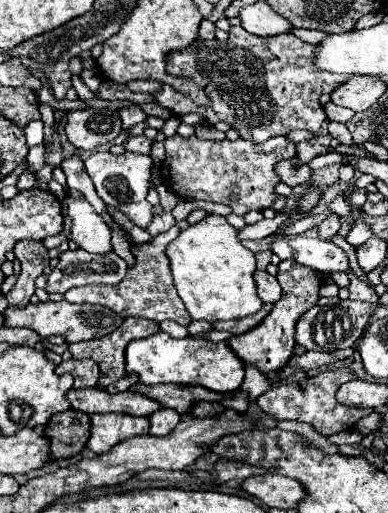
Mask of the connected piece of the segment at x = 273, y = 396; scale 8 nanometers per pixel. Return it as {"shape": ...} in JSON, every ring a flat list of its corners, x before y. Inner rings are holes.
{"shape":[[338,367,338,369,328,369,328,371,322,371,314,377,308,377,306,381,300,381,296,385,288,385,288,383,282,383,282,385,272,385,266,393,262,393,258,397,258,407,276,417,276,419,294,419,294,421,300,421,300,423,308,423,312,425,320,435,324,437,330,437,338,431,348,431,352,429,362,417,370,415,372,409,358,409,358,407,346,407,342,403,336,401,336,391,342,383,348,383,356,379,354,371,350,367]]}

